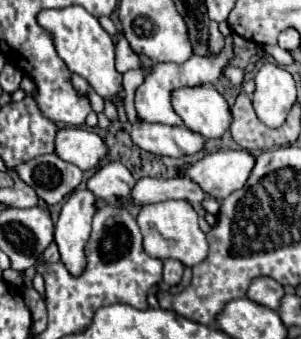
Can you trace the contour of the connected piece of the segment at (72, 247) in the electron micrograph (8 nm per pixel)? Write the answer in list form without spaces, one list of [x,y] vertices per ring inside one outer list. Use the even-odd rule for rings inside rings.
[[[84,188],[74,190],[66,198],[60,218],[56,222],[54,242],[58,244],[60,262],[66,266],[66,270],[72,276],[80,276],[86,266],[84,246],[90,238],[92,218],[96,214],[94,202],[96,198],[90,190]]]

